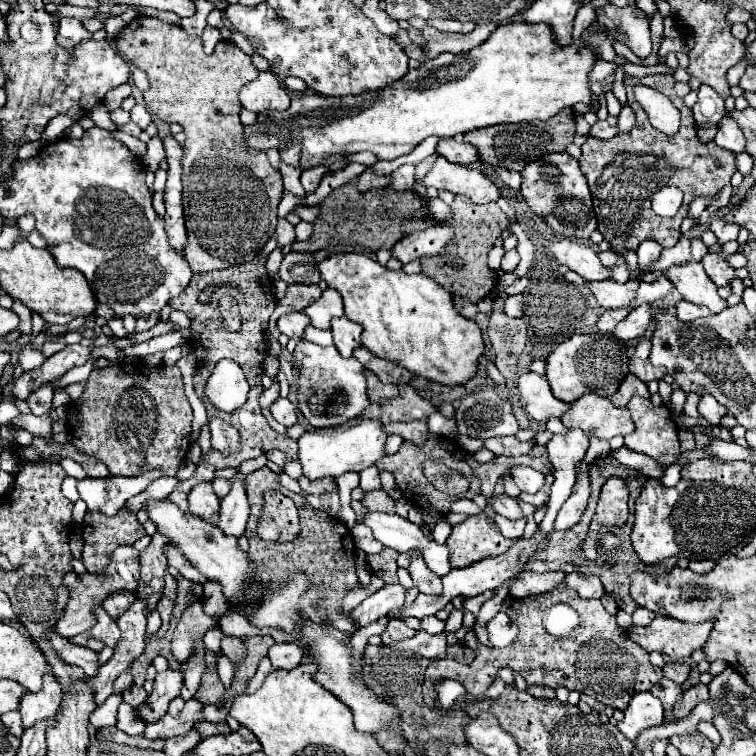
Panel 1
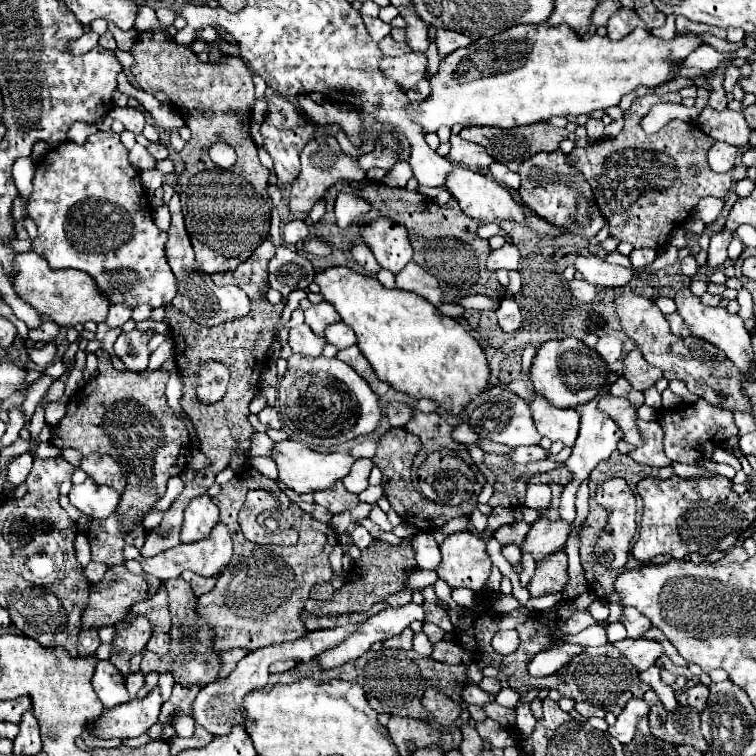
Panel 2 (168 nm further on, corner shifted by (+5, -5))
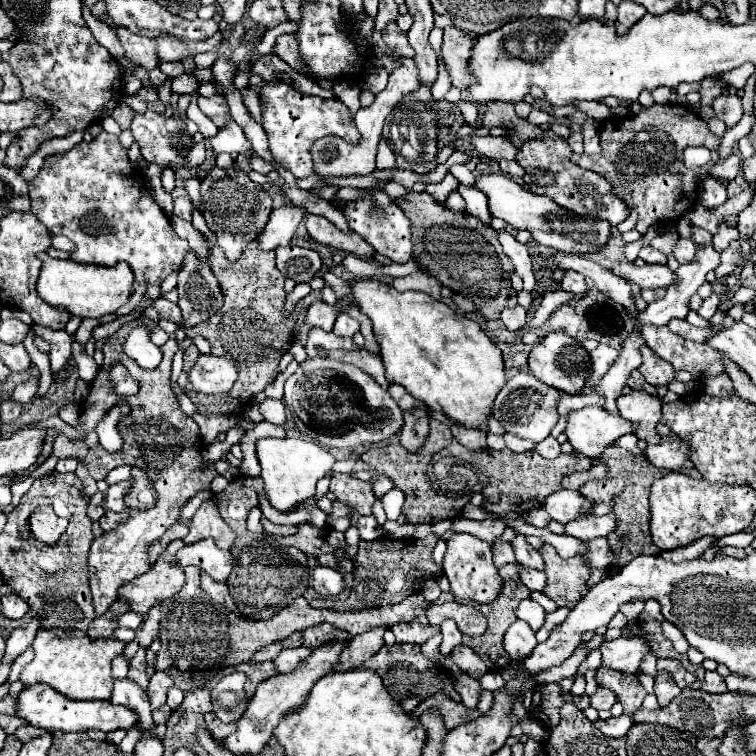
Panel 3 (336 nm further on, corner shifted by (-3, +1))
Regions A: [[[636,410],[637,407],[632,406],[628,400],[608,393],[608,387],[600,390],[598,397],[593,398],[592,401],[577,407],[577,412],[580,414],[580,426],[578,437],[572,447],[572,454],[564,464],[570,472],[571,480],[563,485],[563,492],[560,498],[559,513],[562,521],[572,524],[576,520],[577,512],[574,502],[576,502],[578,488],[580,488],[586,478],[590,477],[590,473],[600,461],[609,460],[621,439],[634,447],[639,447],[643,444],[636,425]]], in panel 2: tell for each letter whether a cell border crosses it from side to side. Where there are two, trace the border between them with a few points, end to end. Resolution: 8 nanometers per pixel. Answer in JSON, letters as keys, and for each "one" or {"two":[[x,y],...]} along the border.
{"A":{"two":[[607,394],[597,402],[596,406],[619,428],[622,438]]}}

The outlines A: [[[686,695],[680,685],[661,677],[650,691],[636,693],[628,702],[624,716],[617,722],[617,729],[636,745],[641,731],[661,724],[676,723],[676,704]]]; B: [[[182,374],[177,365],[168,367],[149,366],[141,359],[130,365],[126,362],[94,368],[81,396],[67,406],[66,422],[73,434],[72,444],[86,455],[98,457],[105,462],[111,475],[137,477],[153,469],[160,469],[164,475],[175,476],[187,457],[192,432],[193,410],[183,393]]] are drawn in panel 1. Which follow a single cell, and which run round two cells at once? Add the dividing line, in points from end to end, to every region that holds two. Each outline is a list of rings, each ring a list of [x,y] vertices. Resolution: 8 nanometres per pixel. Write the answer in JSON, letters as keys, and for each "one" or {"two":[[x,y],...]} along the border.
{"A":{"two":[[649,692],[662,705],[663,723]]},"B":"one"}

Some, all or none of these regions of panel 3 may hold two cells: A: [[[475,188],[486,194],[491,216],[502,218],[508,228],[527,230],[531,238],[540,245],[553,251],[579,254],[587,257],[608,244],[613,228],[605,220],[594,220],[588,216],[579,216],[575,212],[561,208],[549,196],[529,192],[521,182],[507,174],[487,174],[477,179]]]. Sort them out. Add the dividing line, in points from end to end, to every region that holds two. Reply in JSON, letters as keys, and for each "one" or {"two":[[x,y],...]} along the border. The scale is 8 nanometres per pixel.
{"A":"one"}

